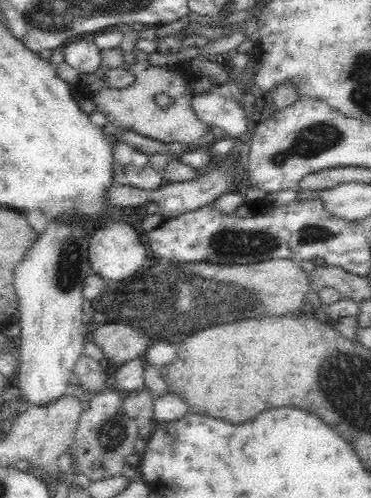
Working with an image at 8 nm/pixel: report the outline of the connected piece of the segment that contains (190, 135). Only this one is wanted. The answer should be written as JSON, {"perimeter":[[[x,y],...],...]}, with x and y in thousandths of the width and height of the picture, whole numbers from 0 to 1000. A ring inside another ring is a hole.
{"perimeter":[[[323,92],[315,96],[270,100],[272,127],[251,147],[218,149],[213,173],[226,171],[235,195],[256,205],[256,219],[286,233],[286,241],[310,257],[315,273],[348,257],[380,275],[434,283],[447,289],[480,285],[509,293],[509,301],[531,295],[528,285],[569,265],[563,249],[542,245],[515,217],[515,163],[542,153],[531,147],[493,149],[485,127],[474,131],[404,131],[388,100],[367,94]],[[302,139],[337,139],[364,153],[356,169],[337,177],[299,177],[283,167],[283,151]],[[445,187],[466,199],[466,211],[453,219],[429,217],[412,195]]]}

